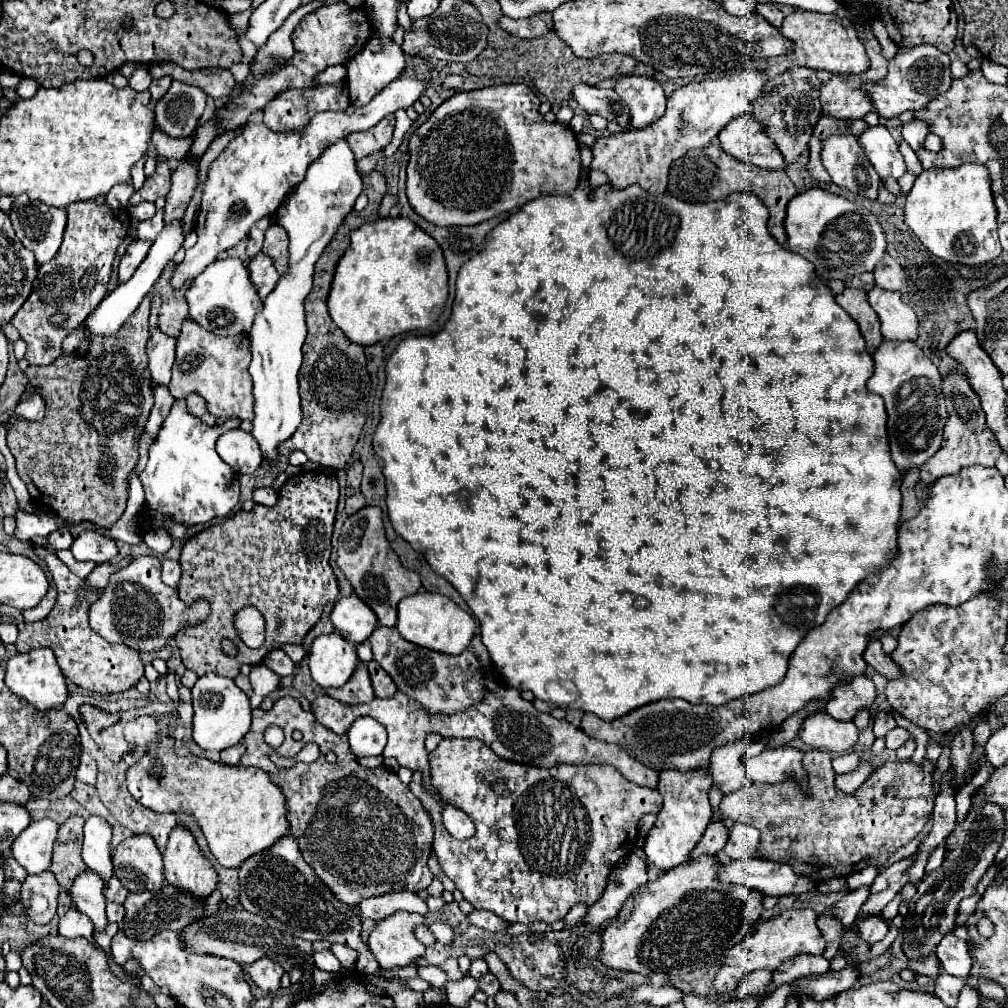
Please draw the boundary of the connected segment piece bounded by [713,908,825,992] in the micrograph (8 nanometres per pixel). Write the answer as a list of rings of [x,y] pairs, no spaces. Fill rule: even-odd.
[[[809,908],[803,910],[783,910],[779,916],[761,922],[757,930],[745,938],[741,944],[731,948],[725,956],[723,968],[717,972],[713,986],[717,992],[733,992],[737,984],[755,968],[777,968],[783,960],[797,954],[823,954],[825,940],[817,928],[817,914]]]

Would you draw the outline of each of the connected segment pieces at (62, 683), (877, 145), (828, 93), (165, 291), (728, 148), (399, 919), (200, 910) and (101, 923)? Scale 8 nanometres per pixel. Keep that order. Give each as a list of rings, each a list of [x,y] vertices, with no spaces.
[[[37,648],[27,654],[15,654],[7,662],[7,672],[5,672],[5,684],[31,702],[37,710],[47,710],[47,708],[61,708],[65,698],[67,698],[67,680],[61,674],[61,668],[55,660],[55,654],[49,648]]]
[[[871,126],[859,136],[867,160],[881,178],[901,178],[905,174],[903,156],[885,126]]]
[[[833,76],[825,86],[821,86],[821,110],[825,116],[835,120],[863,118],[871,112],[871,102],[867,94],[859,94],[859,90],[849,86],[843,78],[847,76]]]
[[[169,262],[169,266],[163,270],[163,274],[159,276],[159,280],[155,282],[153,290],[147,294],[149,298],[153,298],[155,294],[161,296],[161,308],[159,308],[159,330],[165,332],[167,336],[177,338],[181,332],[181,326],[185,322],[187,314],[187,304],[183,302],[183,292],[187,290],[187,282],[181,288],[173,288],[171,286],[171,276],[175,272],[177,264]]]
[[[743,114],[739,118],[733,118],[717,134],[717,140],[721,150],[743,162],[767,170],[779,170],[785,166],[777,146],[771,142],[771,138],[765,134],[763,126],[755,120],[753,114]]]
[[[399,912],[383,918],[369,936],[369,950],[373,952],[379,968],[403,968],[415,964],[425,954],[425,946],[415,938],[415,924],[423,924],[424,916]]]
[[[163,886],[159,892],[141,892],[129,894],[125,900],[125,918],[121,930],[127,938],[135,940],[151,940],[161,930],[175,930],[179,932],[183,924],[189,924],[195,918],[205,914],[205,902],[195,902],[189,894],[179,894],[173,886]]]
[[[93,870],[81,872],[71,886],[73,904],[77,906],[77,910],[81,910],[93,920],[95,930],[103,930],[107,926],[107,916],[105,916],[107,900],[103,896],[103,888],[105,888],[103,878]]]

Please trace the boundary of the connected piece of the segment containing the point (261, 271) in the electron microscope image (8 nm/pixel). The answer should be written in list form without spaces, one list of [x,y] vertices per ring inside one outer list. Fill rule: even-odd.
[[[257,254],[249,266],[249,276],[251,276],[251,282],[255,284],[257,292],[261,298],[267,298],[271,294],[271,290],[275,288],[275,282],[279,280],[279,274],[275,270],[275,266],[271,266],[271,258],[267,258],[267,254]]]

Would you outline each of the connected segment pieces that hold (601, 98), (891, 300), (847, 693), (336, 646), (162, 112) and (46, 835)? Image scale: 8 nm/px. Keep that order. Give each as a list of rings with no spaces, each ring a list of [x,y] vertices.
[[[575,86],[573,90],[575,102],[587,114],[599,114],[609,122],[617,122],[619,126],[629,126],[631,114],[629,106],[615,94],[615,90],[603,90],[595,86]]]
[[[873,288],[867,294],[867,300],[881,320],[881,334],[885,340],[893,342],[917,340],[917,326],[919,326],[917,316],[907,304],[901,302],[899,292]]]
[[[855,676],[853,684],[837,686],[831,692],[831,700],[825,710],[835,720],[853,720],[855,712],[863,706],[871,706],[875,700],[875,686],[867,676]]]
[[[323,634],[309,648],[311,678],[319,686],[343,686],[351,678],[355,662],[355,646],[339,634]]]
[[[173,82],[163,100],[155,106],[155,124],[161,132],[173,138],[193,136],[197,120],[205,110],[203,90],[187,86],[183,82]]]
[[[45,818],[39,822],[31,822],[11,846],[13,858],[29,874],[45,872],[51,864],[55,832],[57,832],[57,824],[53,820]]]

